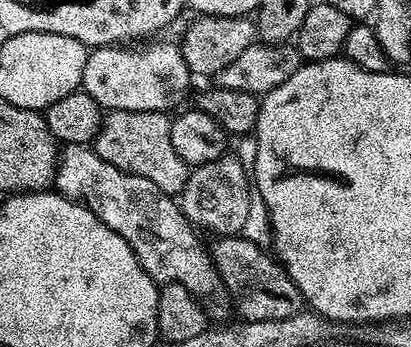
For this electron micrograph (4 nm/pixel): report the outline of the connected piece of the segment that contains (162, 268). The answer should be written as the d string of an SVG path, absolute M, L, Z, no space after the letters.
M64 145L58 153L54 189L55 192L64 194L71 201L85 205L98 219L102 219L102 223L106 223L106 227L110 227L110 231L122 235L122 239L130 243L138 263L156 282L165 285L182 283L186 291L190 291L199 299L201 305L204 306L205 313L213 322L223 322L225 320L223 317L228 312L230 314L233 312L232 298L228 296L226 287L218 275L209 246L200 242L199 235L201 234L197 232L192 222L188 221L179 204L156 187L150 179L118 170L113 164L106 163L106 160L100 158L95 148L87 145Z

